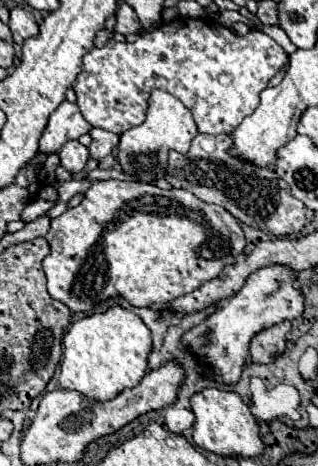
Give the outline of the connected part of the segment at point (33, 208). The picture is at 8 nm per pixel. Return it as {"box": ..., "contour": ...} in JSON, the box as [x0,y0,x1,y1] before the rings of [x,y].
{"box":[21,198,57,222],"contour":[[[37,198],[37,200],[29,202],[29,204],[27,204],[27,208],[23,208],[23,212],[21,212],[21,220],[23,220],[23,222],[31,222],[31,220],[35,220],[35,218],[43,216],[43,214],[45,214],[47,210],[51,210],[55,204],[57,204],[57,202]]]}

